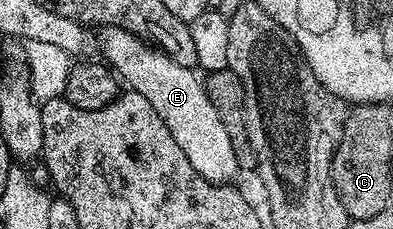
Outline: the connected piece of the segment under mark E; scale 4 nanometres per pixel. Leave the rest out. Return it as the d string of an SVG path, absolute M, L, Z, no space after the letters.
M106 26L101 32L100 52L106 55L105 63L121 77L129 91L138 92L152 102L152 110L164 118L164 126L172 130L176 146L188 154L188 162L192 162L198 175L207 182L233 181L230 179L240 172L236 154L232 154L228 130L224 130L224 122L220 122L220 114L216 114L216 106L212 106L206 85L196 74L198 72L180 66L180 62L155 50L145 39L128 30Z

